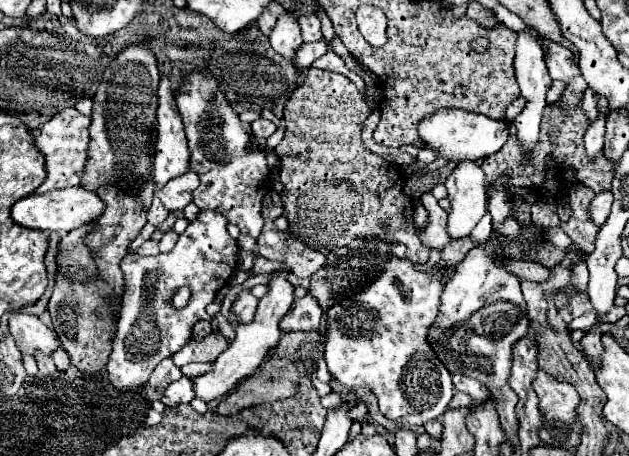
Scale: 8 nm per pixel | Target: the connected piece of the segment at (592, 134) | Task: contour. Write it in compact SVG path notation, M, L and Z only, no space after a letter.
M605 116L597 118L585 132L585 150L591 160L603 150L603 136L605 136Z

